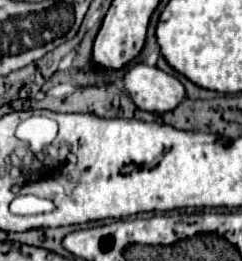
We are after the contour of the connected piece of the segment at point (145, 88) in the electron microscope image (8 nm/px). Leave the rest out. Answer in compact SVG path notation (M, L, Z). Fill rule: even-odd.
M135 64L123 82L133 102L147 112L171 112L187 98L185 86L157 66Z

